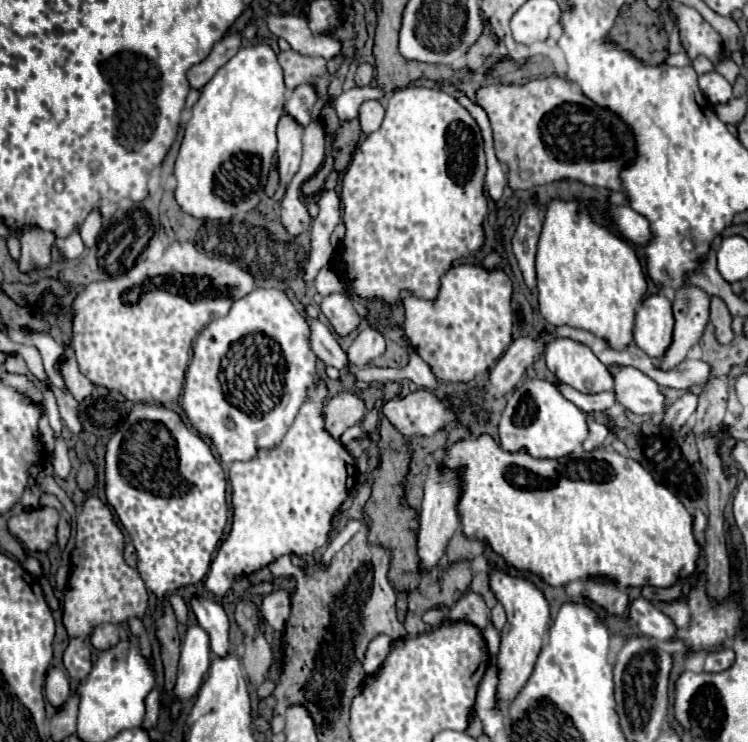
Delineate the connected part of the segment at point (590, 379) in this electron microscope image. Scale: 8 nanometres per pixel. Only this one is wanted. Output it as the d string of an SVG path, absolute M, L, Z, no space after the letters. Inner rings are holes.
M554 338L546 346L546 366L564 384L584 394L612 390L612 372L586 346L570 338Z

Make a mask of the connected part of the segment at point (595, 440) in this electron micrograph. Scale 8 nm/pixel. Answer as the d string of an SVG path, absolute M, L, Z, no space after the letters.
M590 418L590 420L588 420L588 438L584 440L584 450L594 450L594 448L598 448L600 444L604 444L606 436L608 436L606 424L600 424L600 422L596 422L594 418Z

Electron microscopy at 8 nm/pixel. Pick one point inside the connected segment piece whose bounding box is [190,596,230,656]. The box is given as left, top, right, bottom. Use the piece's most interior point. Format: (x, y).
(210, 615)

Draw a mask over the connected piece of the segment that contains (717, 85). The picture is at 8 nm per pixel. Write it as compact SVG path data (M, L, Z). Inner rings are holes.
M708 72L698 78L702 94L716 106L716 104L728 104L732 96L732 86L722 78L718 72Z

